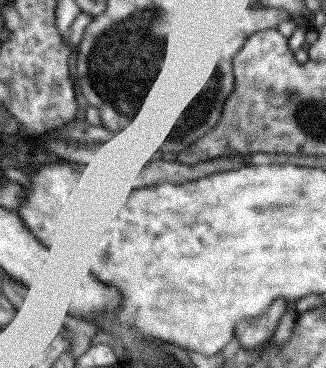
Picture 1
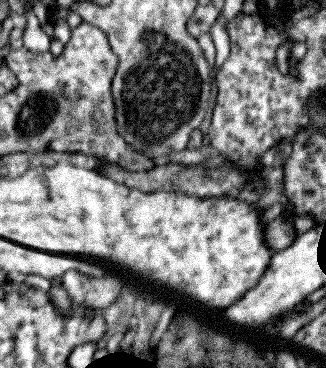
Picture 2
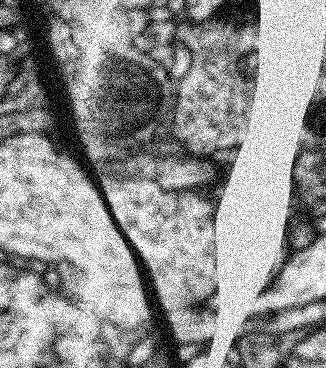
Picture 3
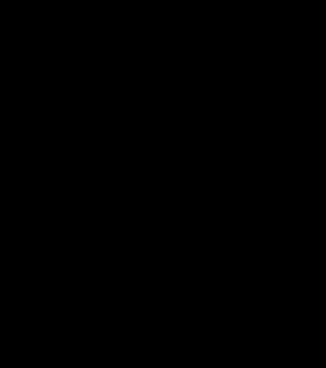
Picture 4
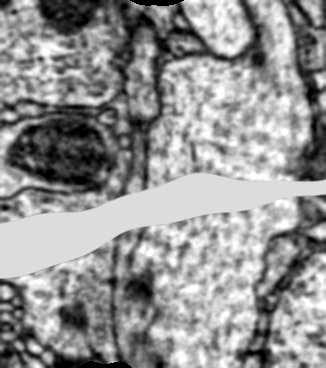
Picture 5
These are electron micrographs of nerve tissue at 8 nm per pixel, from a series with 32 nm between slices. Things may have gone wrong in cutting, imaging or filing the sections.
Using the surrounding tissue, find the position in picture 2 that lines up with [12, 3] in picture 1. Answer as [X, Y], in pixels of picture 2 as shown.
[268, 31]

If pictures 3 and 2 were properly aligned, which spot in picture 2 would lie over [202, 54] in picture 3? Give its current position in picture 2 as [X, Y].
[238, 45]

